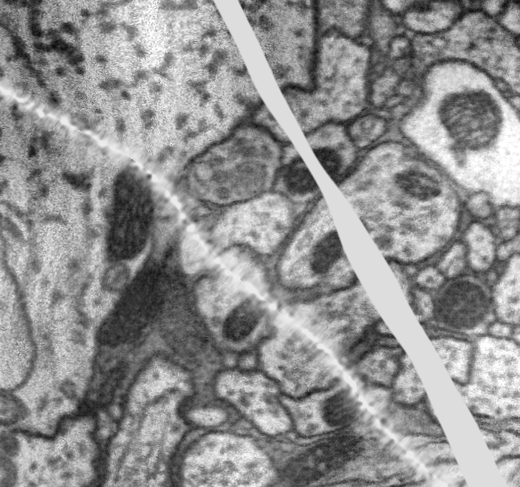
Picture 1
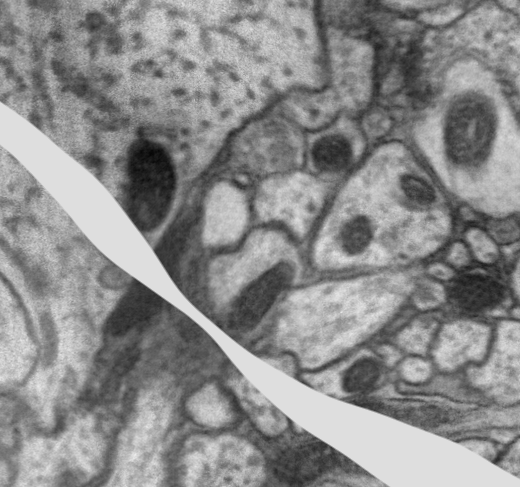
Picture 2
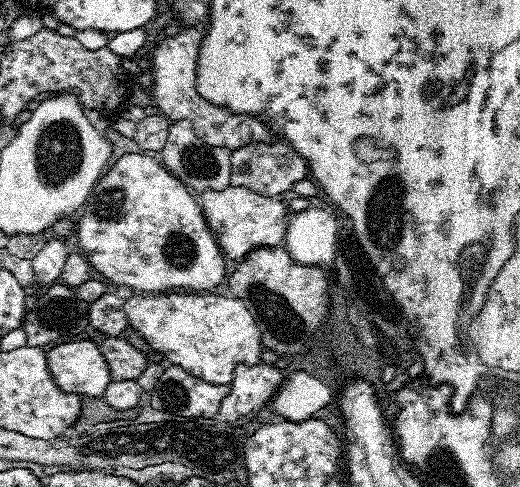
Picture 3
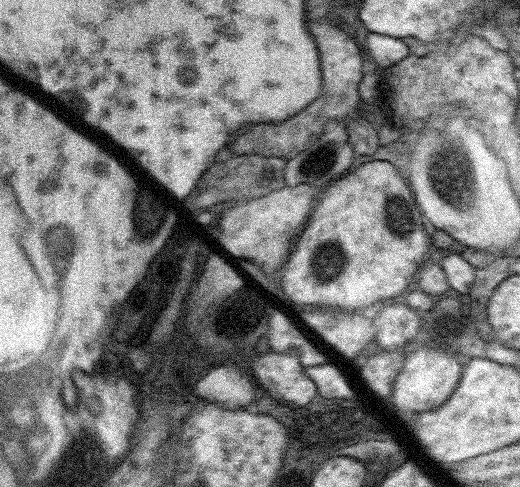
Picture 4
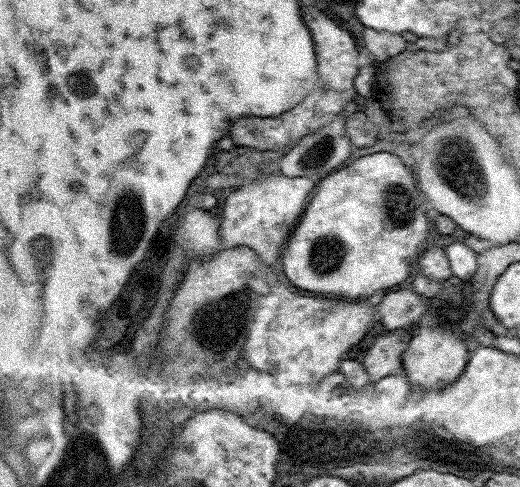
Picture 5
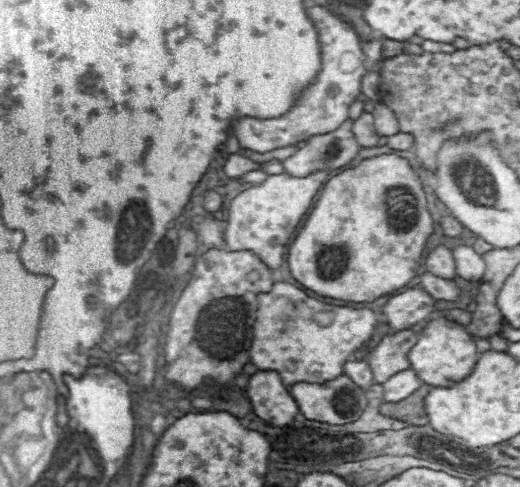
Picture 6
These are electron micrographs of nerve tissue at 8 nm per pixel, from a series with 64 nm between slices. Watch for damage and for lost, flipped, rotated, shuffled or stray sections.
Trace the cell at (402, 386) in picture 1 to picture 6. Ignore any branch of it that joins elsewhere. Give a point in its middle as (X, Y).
(444, 355)

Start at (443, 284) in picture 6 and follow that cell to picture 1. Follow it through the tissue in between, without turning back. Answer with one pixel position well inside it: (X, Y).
(430, 278)

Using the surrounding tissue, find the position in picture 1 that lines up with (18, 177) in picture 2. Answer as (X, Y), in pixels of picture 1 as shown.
(32, 170)

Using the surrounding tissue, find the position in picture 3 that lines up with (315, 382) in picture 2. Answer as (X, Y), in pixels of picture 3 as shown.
(215, 397)

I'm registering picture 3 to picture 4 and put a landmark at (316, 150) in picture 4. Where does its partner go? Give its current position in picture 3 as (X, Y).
(199, 146)

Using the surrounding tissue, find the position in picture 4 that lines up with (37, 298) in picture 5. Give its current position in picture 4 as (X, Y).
(53, 289)

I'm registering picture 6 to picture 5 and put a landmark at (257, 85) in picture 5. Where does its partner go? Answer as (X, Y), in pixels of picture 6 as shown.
(264, 86)

